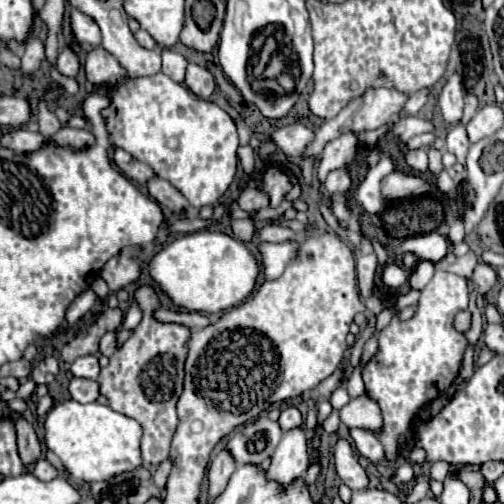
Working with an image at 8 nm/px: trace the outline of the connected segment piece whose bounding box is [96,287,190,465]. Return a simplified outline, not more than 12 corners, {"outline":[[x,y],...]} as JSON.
{"outline":[[144,319],[98,375],[108,405],[142,425],[160,465],[176,431],[190,329]]}

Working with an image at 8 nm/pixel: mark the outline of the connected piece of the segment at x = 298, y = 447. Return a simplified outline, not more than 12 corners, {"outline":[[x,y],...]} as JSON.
{"outline":[[286,431],[272,453],[266,479],[286,489],[306,473],[308,439]]}

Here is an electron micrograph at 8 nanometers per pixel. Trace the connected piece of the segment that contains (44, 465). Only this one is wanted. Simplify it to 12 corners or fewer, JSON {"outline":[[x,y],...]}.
{"outline":[[38,459],[32,473],[40,481],[60,475],[50,461]]}

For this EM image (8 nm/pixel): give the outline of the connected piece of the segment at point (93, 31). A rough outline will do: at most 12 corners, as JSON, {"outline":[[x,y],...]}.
{"outline":[[72,9],[72,31],[80,43],[100,45],[100,27]]}

